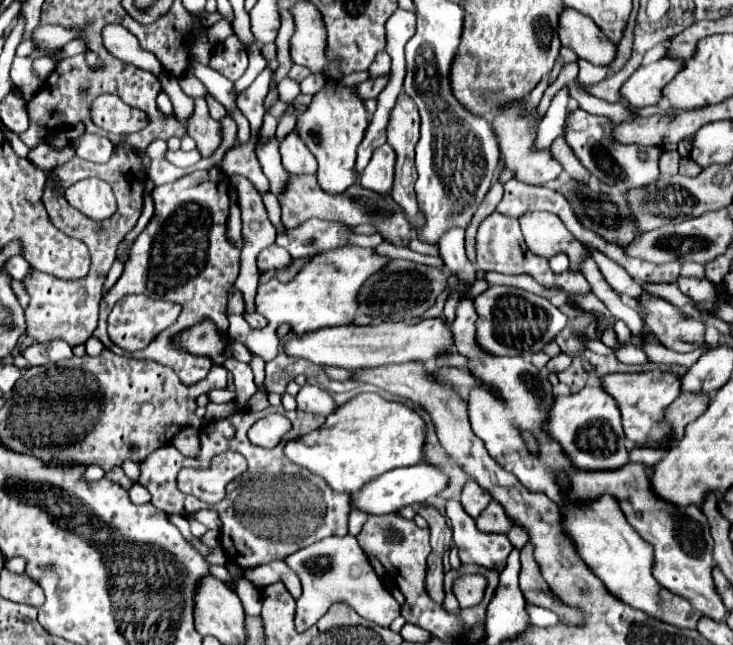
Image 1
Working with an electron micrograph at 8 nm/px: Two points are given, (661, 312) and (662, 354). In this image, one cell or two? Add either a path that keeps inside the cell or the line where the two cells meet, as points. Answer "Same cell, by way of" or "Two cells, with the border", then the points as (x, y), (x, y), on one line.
Two cells, with the border (649, 330), (664, 346), (666, 346), (666, 348), (669, 348), (670, 350), (675, 350), (676, 352), (691, 353), (698, 346), (705, 344)

